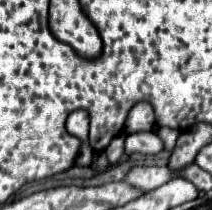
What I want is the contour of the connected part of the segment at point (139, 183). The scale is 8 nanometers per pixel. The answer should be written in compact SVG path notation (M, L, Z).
M133 166L125 174L123 182L127 182L133 188L149 192L149 190L155 190L157 186L165 184L169 180L169 176L171 174L169 174L167 168L159 168L159 166Z

